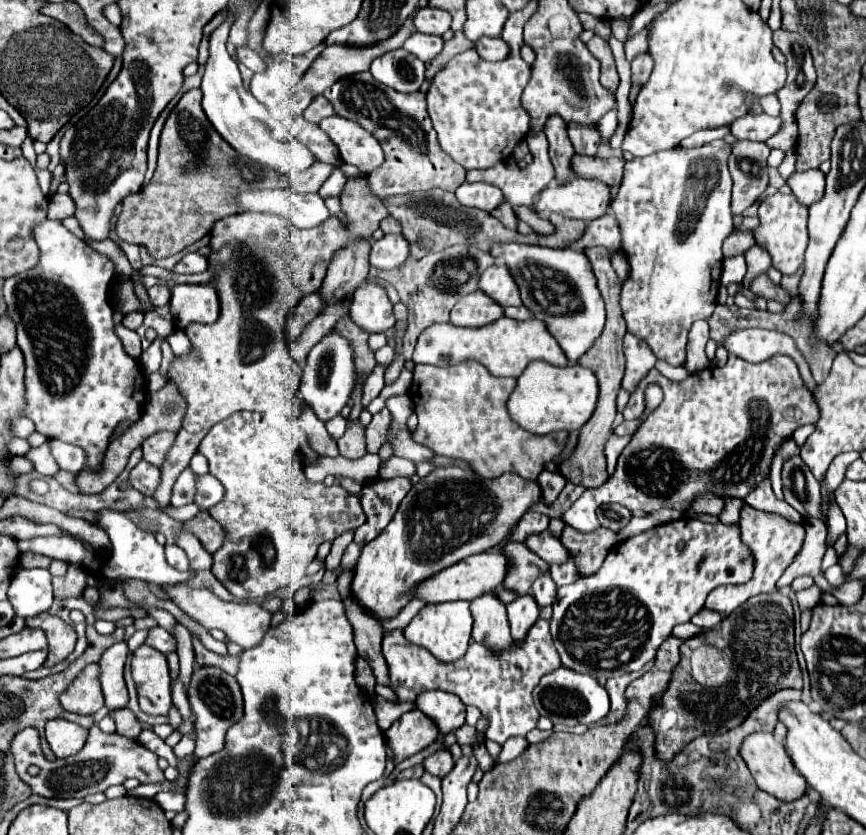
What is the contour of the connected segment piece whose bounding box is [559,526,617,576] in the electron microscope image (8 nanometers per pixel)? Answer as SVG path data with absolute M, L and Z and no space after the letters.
M565 526L559 540L569 552L575 554L575 560L579 562L579 570L583 572L583 576L599 570L603 558L617 544L615 532L603 526L589 534L583 534L571 526Z

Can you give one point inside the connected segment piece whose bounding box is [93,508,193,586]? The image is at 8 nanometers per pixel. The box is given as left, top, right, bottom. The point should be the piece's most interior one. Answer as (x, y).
(135, 554)

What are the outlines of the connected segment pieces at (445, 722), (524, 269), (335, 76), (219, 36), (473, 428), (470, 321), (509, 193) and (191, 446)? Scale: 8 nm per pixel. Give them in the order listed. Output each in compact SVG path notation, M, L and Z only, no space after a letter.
M443 690L419 694L415 706L437 724L441 734L455 732L465 724L465 704L461 702L461 698L455 698L453 694L447 694Z
M497 244L491 252L501 252L509 266L519 290L523 304L533 312L535 318L543 318L549 332L565 352L567 360L575 364L601 336L605 324L605 306L597 290L597 280L589 258L583 252L569 248L541 248L525 244Z
M411 18L403 24L403 30L399 30L399 34L393 34L387 42L379 42L379 46L369 46L369 48L351 48L351 46L343 46L343 44L335 44L335 46L327 46L319 56L317 60L311 64L311 68L303 74L301 78L301 86L311 90L313 94L323 94L325 88L333 86L339 78L343 76L349 76L349 74L357 74L357 72L365 72L369 70L369 64L379 56L379 54L385 54L387 50L395 50L395 48L401 48L403 42L407 40L407 36L413 32L413 26L411 26Z
M227 8L227 20L213 30L211 34L211 50L209 50L209 60L205 66L205 74L203 74L203 82L201 82L201 92L203 92L203 110L209 118L209 122L215 126L215 130L241 154L245 154L251 160L263 162L265 166L271 166L273 170L287 174L287 176L295 176L303 170L307 170L315 158L313 154L291 136L291 144L289 144L289 132L285 130L285 126L277 120L273 120L267 112L267 108L257 102L253 98L253 94L249 90L243 88L241 84L241 74L237 68L237 62L229 56L229 52L225 50L225 42L227 42L227 34L229 34L229 26L235 20L233 10Z
M463 360L457 366L447 368L417 364L409 392L419 418L415 440L437 456L467 462L481 478L513 472L525 480L537 480L545 462L551 462L563 450L567 432L539 436L515 424L505 406L515 382L515 378L493 376L475 360Z
M481 290L463 296L451 310L453 326L485 326L505 316L503 308Z
M531 132L527 134L525 138L529 151L532 156L535 156L533 164L529 164L527 168L519 168L515 160L511 162L499 162L495 164L495 168L487 168L487 170L469 170L467 172L467 182L491 182L493 186L499 186L503 190L503 196L505 200L511 204L511 206L527 206L527 208L533 208L535 204L535 198L539 196L539 190L543 190L547 184L553 182L555 178L555 170L553 170L553 164L549 160L549 154L547 154L547 148L549 148L549 142L545 138L545 132Z
M367 174L347 178L341 192L341 210L345 212L345 222L339 220L337 216L329 216L321 226L315 226L311 230L297 230L295 226L291 226L291 222L287 222L287 218L275 214L233 214L213 224L209 234L211 254L207 256L207 260L209 266L215 268L215 274L209 280L209 284L217 290L221 312L217 322L213 324L191 322L185 328L185 334L193 344L193 352L189 356L175 356L169 370L169 378L179 386L181 394L187 400L187 412L183 418L183 426L177 432L177 442L167 452L167 460L161 468L161 484L153 494L159 506L169 504L171 488L177 476L189 464L191 456L199 448L199 442L205 438L213 424L229 418L235 412L241 410L261 412L271 402L281 402L295 396L301 378L301 368L291 358L287 346L285 328L291 308L295 308L303 296L308 296L321 288L329 260L335 250L347 246L347 242L351 240L371 236L379 228L381 220L389 216L387 208L383 206L383 200L369 190Z

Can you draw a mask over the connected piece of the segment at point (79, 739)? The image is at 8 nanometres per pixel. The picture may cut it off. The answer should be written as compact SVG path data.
M49 720L45 734L57 758L67 758L71 754L77 754L85 746L85 740L87 740L87 730L67 720Z

